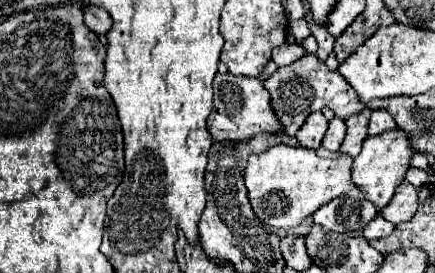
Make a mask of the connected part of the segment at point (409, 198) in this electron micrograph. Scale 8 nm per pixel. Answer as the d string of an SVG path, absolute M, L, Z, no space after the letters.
M402 181L392 197L392 201L380 211L380 215L384 219L388 219L390 223L398 225L398 223L404 223L404 221L410 221L416 213L416 207L418 207L418 195L416 195L416 189Z

